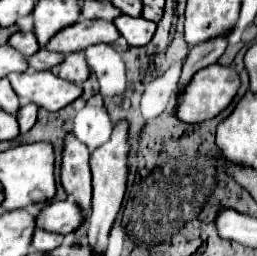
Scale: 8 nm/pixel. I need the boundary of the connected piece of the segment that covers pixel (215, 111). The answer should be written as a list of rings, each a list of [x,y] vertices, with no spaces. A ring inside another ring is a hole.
[[[212,64],[194,74],[188,90],[178,96],[178,118],[194,124],[216,118],[230,106],[240,90],[240,76],[234,68]]]

